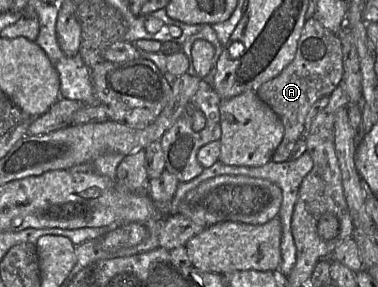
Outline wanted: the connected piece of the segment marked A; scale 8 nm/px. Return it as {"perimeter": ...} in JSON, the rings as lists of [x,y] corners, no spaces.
{"perimeter":[[[314,17],[306,19],[293,61],[275,78],[257,89],[258,97],[280,118],[284,136],[272,156],[274,162],[284,162],[302,134],[305,117],[310,107],[324,96],[329,96],[343,77],[343,52],[338,35],[327,30]]]}

